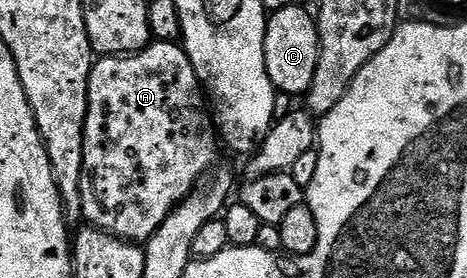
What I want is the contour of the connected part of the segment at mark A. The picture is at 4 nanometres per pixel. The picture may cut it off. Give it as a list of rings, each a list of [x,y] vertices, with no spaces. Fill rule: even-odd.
[[[152,40],[151,44],[146,45],[139,53],[103,55],[92,64],[89,87],[87,88],[85,163],[81,167],[81,199],[83,200],[83,215],[88,226],[102,229],[104,233],[111,233],[114,237],[121,237],[125,241],[146,243],[155,234],[157,227],[161,227],[161,223],[165,223],[165,219],[170,213],[190,193],[194,193],[200,182],[216,168],[215,156],[218,155],[219,149],[221,150],[221,145],[217,140],[217,126],[213,120],[212,110],[209,108],[208,98],[205,96],[203,86],[199,84],[197,71],[193,71],[193,63],[182,44],[173,41]]]

